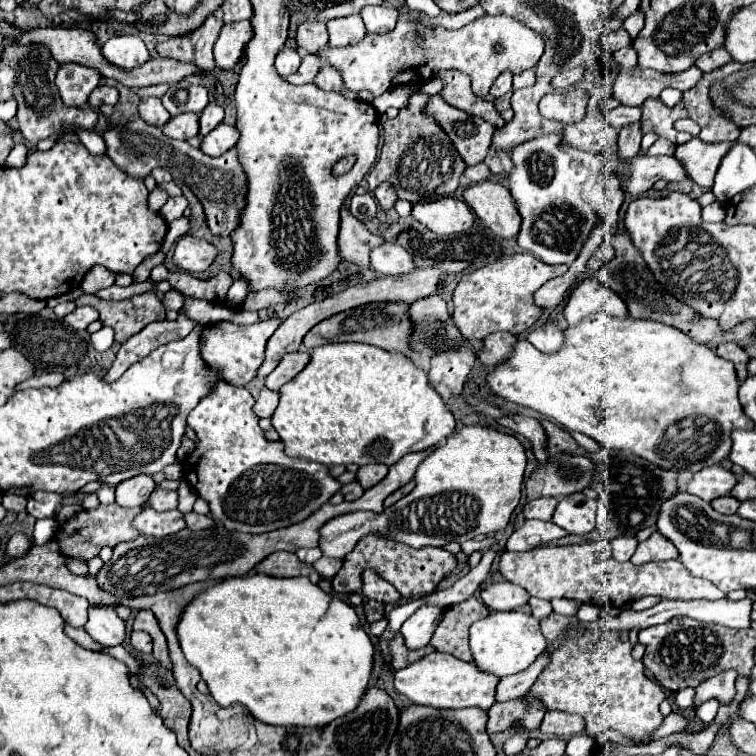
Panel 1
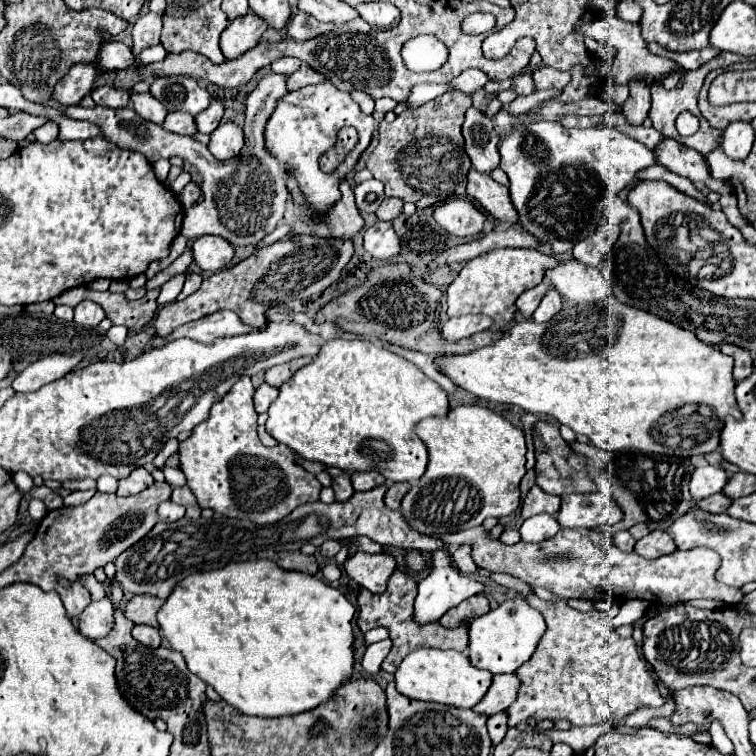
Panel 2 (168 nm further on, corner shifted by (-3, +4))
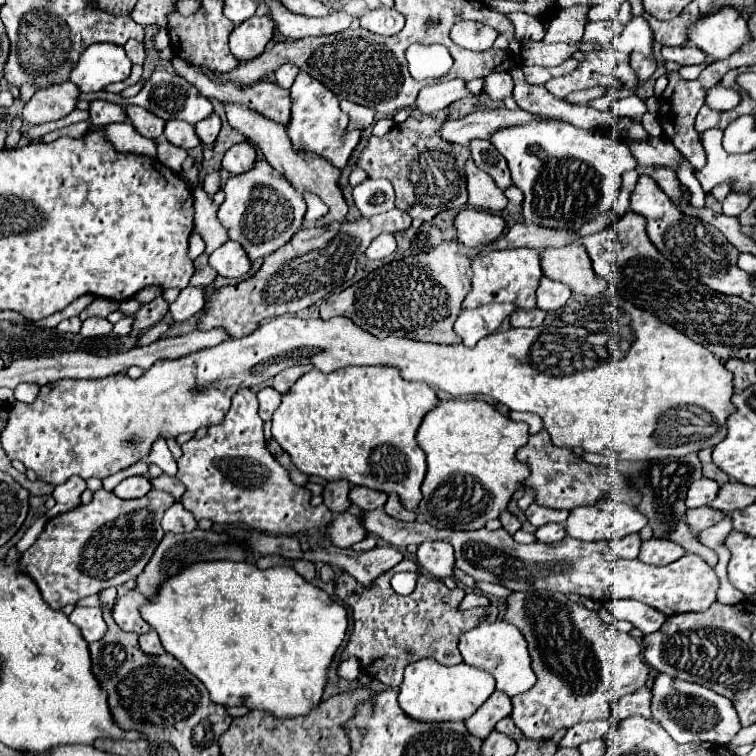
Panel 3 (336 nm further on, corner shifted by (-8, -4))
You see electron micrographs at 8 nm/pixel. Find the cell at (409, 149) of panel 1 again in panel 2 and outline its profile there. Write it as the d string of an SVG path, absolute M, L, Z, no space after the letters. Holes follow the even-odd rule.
M461 91L445 93L419 109L403 111L393 123L379 123L379 143L367 159L367 169L375 179L383 181L387 197L399 197L427 209L465 195L467 171L471 161L463 149L461 125L471 97Z

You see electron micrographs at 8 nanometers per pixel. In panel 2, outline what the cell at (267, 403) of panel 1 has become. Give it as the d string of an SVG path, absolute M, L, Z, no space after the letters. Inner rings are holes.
M263 383L257 391L255 391L255 395L253 395L253 401L255 401L255 411L257 413L265 413L267 409L269 409L269 405L277 399L277 387L271 387L271 385L267 385L267 383Z

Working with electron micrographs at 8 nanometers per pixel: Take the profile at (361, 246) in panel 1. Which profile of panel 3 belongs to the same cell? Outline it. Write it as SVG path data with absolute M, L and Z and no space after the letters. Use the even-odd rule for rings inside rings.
M226 103L226 113L228 113L228 123L234 129L238 129L240 133L244 133L256 147L260 147L260 151L268 159L268 163L278 173L282 173L300 195L312 193L328 205L328 213L316 221L316 227L326 227L330 223L346 221L348 203L346 203L346 199L342 195L342 189L338 185L340 169L328 165L328 161L324 161L320 157L300 157L298 153L292 153L292 143L288 141L288 135L284 133L284 125L280 125L280 123L268 119L268 117L260 117L258 113L252 113L250 109L244 109L244 107L232 105L232 103Z

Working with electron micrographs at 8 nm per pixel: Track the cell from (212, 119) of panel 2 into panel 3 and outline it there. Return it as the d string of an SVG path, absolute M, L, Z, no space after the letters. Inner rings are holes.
M212 113L208 119L196 123L194 127L196 127L196 135L200 137L200 141L204 145L212 145L218 137L218 131L220 131L220 117L216 113Z

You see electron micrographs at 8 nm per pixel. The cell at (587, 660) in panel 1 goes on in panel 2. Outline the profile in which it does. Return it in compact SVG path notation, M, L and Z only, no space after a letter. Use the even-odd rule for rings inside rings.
M529 595L527 603L543 615L547 629L531 661L527 661L527 665L519 667L515 673L521 685L517 691L517 699L507 709L509 727L519 727L527 723L527 719L535 719L537 723L543 719L549 719L549 721L567 719L573 725L595 725L601 721L621 723L621 719L633 713L639 705L661 707L665 703L665 699L657 691L655 679L651 677L645 659L637 651L637 643L633 641L633 637L627 637L627 639L619 637L607 613L599 609L591 609L583 613L583 611L571 609L567 601L543 601L537 595Z

